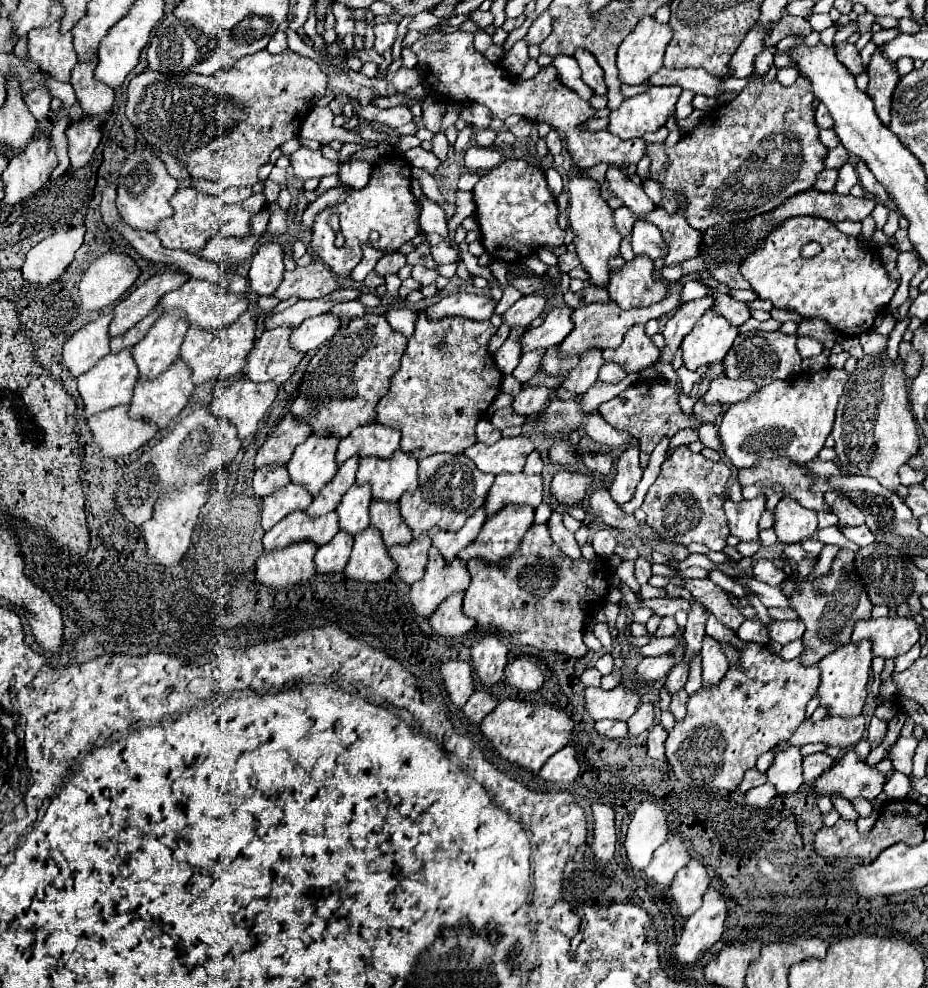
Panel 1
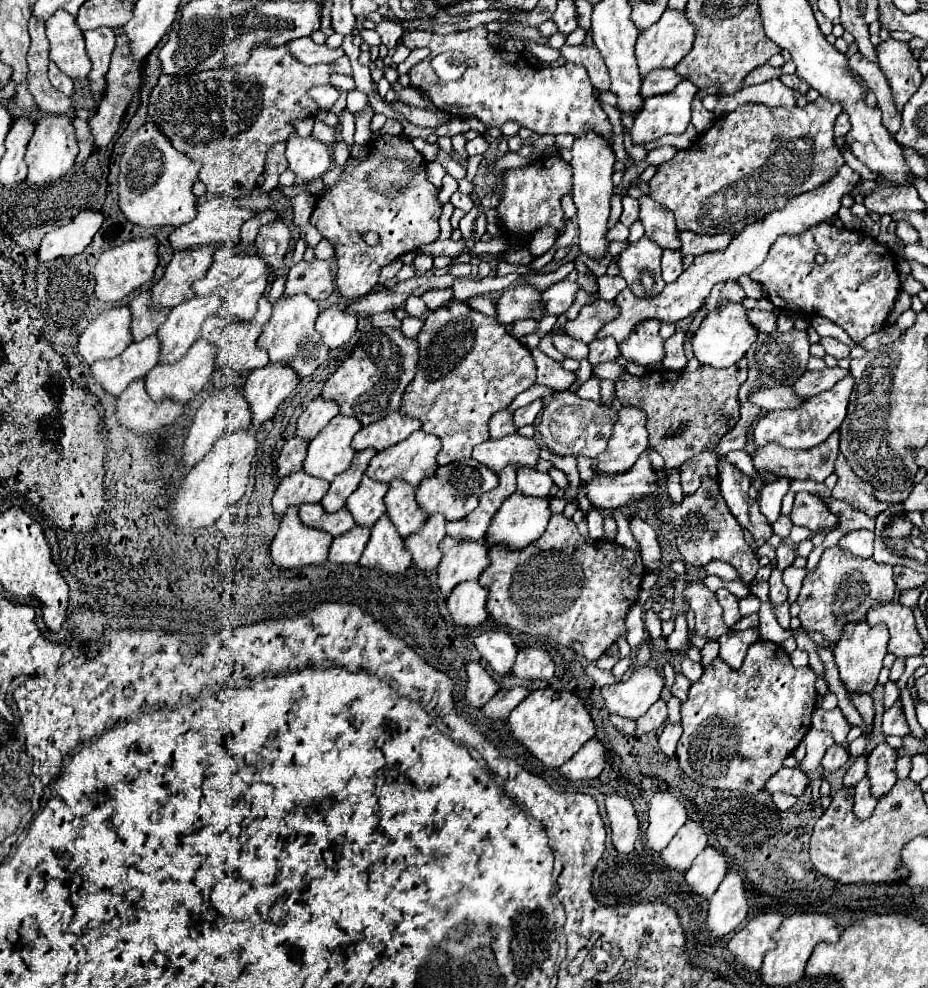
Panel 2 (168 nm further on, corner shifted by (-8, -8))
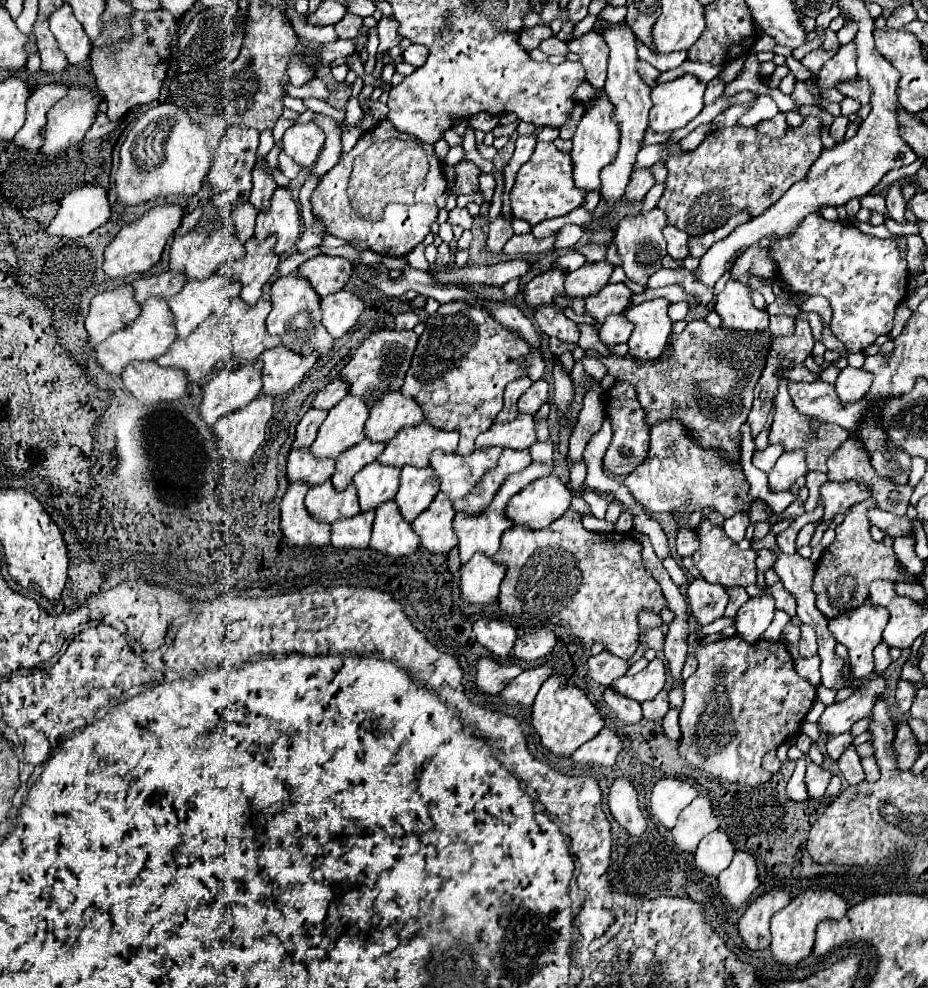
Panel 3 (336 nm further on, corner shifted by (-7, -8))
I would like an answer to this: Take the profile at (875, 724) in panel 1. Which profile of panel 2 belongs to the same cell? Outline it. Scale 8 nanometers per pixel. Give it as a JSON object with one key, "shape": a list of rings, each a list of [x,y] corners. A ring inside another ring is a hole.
{"shape":[[[895,703],[887,713],[883,713],[883,735],[907,735],[909,727],[905,723],[901,705]]]}

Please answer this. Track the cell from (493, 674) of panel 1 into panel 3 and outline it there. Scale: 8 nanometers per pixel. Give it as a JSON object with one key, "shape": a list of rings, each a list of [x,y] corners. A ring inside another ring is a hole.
{"shape":[[[480,617],[474,621],[474,633],[478,637],[478,643],[484,645],[496,659],[506,659],[512,655],[516,631],[510,623]]]}

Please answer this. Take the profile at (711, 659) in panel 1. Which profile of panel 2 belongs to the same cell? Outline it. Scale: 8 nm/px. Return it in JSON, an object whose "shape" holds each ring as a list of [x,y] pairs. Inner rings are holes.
{"shape":[[[747,629],[741,633],[733,633],[733,635],[723,635],[719,637],[719,659],[727,665],[731,665],[731,669],[739,669],[739,665],[743,663],[749,645],[759,639],[759,631],[757,629]]]}

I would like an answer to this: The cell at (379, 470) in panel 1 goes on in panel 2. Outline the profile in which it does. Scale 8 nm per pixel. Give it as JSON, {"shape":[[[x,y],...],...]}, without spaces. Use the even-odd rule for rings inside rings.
{"shape":[[[419,429],[419,431],[411,433],[411,437],[403,439],[403,443],[393,445],[391,449],[385,449],[383,453],[377,453],[371,459],[365,475],[371,477],[373,481],[391,483],[395,479],[401,479],[401,481],[409,483],[411,487],[419,487],[419,483],[423,479],[427,479],[427,477],[431,477],[435,473],[435,469],[437,469],[437,461],[435,461],[437,451],[439,451],[439,439],[435,435],[429,435],[423,429]]]}

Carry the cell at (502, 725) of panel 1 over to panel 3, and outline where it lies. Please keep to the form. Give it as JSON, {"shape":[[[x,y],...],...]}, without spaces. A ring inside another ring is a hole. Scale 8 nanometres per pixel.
{"shape":[[[552,675],[540,687],[538,697],[532,705],[532,723],[542,739],[542,745],[554,755],[572,755],[582,743],[596,737],[604,727],[604,719],[588,699],[588,695],[562,675]]]}

